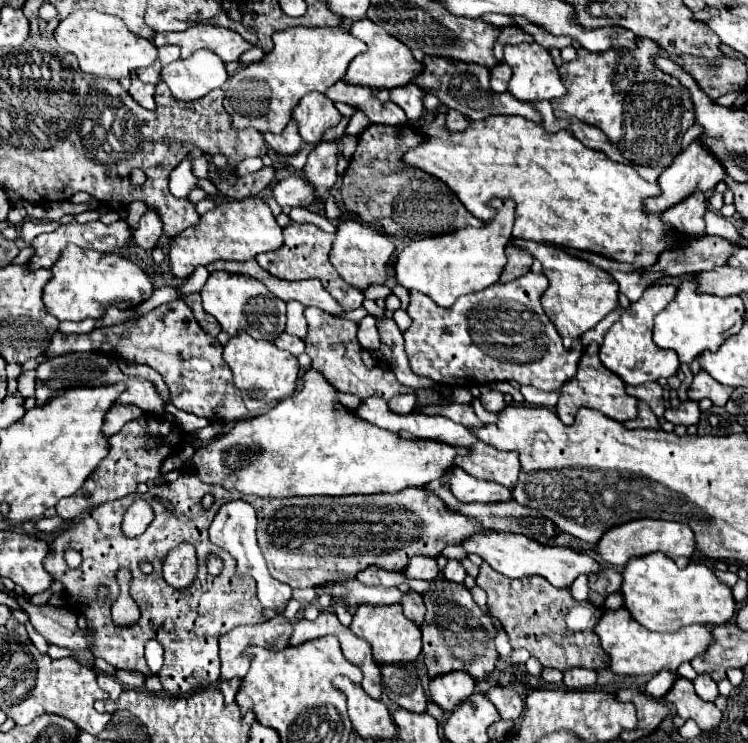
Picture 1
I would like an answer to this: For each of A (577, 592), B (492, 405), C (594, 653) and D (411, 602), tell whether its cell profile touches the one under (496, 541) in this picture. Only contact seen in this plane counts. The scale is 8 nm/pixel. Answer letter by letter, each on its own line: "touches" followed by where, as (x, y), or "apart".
A: touches (577, 577)
B: apart
C: touches (524, 576)
D: apart

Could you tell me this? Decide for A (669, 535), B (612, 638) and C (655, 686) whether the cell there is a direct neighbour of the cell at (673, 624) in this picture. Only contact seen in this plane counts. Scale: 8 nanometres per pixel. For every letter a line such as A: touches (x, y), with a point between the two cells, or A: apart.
A: touches (661, 553)
B: touches (658, 631)
C: apart

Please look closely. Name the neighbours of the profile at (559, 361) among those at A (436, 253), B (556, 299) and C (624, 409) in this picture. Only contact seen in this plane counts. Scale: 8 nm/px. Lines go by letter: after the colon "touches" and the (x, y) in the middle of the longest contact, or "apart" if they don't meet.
A: touches (455, 300)
B: touches (550, 319)
C: touches (575, 372)

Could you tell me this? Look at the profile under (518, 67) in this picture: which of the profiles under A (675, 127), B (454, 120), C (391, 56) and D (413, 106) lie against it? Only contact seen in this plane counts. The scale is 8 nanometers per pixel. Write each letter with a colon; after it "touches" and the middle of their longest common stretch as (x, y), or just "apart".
A: touches (561, 83)
B: apart
C: apart
D: apart

